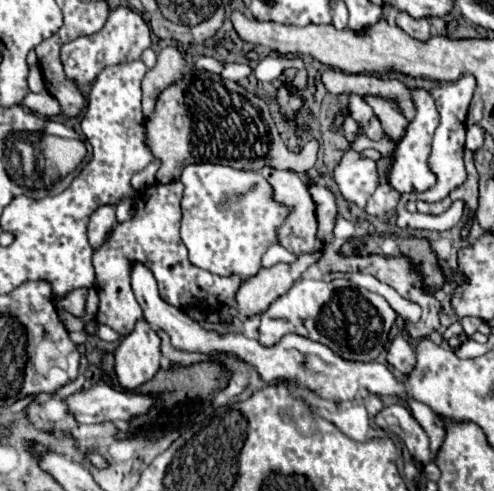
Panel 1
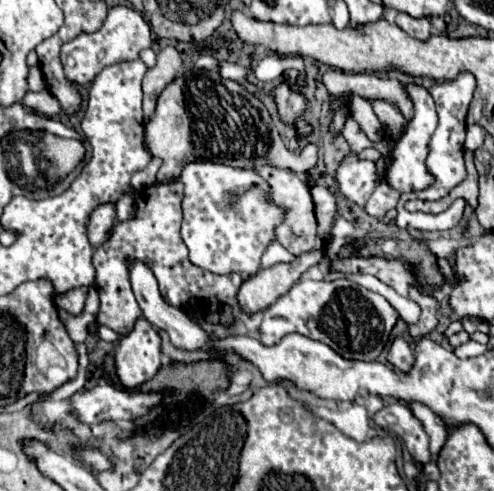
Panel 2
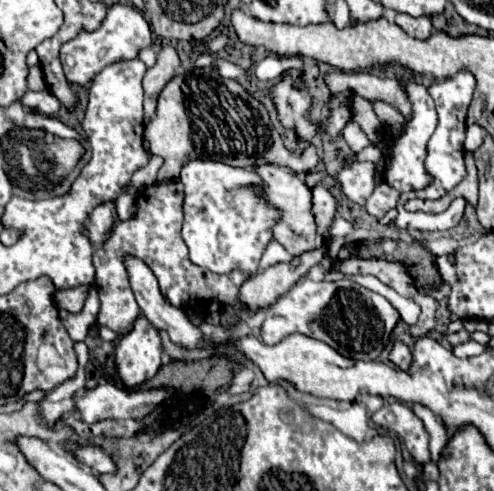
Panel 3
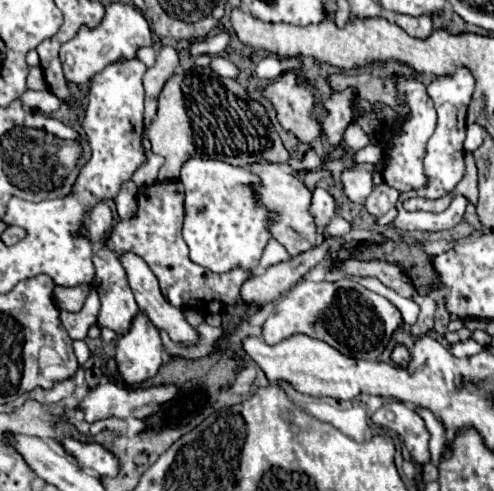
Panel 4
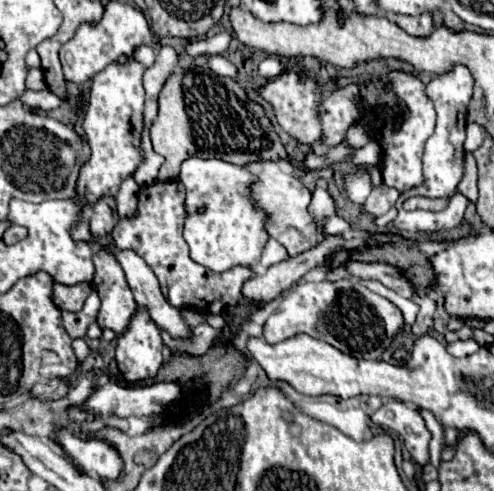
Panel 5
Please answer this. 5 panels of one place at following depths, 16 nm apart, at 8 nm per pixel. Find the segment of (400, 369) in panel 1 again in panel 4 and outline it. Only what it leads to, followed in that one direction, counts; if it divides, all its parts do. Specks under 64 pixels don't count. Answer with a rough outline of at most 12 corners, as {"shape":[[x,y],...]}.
{"shape":[[394,346],[390,358],[396,366],[408,368],[410,350]]}

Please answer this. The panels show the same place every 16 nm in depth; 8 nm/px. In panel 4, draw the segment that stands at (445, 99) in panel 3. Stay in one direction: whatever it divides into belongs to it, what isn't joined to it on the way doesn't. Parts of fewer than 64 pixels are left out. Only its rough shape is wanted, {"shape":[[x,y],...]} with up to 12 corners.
{"shape":[[466,68],[434,78],[428,94],[438,126],[426,146],[428,184],[442,198],[464,178]]}

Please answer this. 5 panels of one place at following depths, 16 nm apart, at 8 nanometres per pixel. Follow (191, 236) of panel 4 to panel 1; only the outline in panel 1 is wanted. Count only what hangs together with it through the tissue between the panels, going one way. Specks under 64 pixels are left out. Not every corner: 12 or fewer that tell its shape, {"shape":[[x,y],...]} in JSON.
{"shape":[[190,164],[194,266],[252,278],[290,208],[258,172]]}

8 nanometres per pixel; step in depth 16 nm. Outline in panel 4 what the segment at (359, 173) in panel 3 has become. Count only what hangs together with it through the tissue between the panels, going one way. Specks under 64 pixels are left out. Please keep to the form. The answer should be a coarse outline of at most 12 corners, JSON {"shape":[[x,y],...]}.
{"shape":[[356,164],[340,174],[344,194],[364,204],[374,188],[374,164]]}

